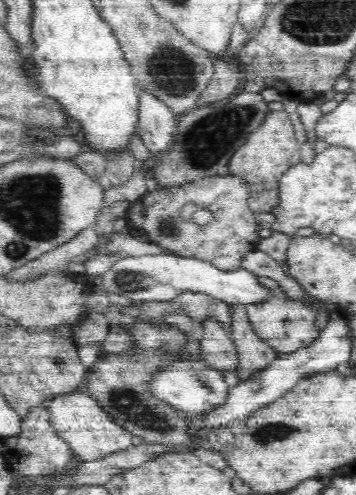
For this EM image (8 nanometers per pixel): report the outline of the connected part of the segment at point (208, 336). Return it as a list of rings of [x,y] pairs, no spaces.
[[[212,320],[203,323],[203,330],[202,361],[222,373],[236,371],[240,357],[229,332],[218,321]]]

